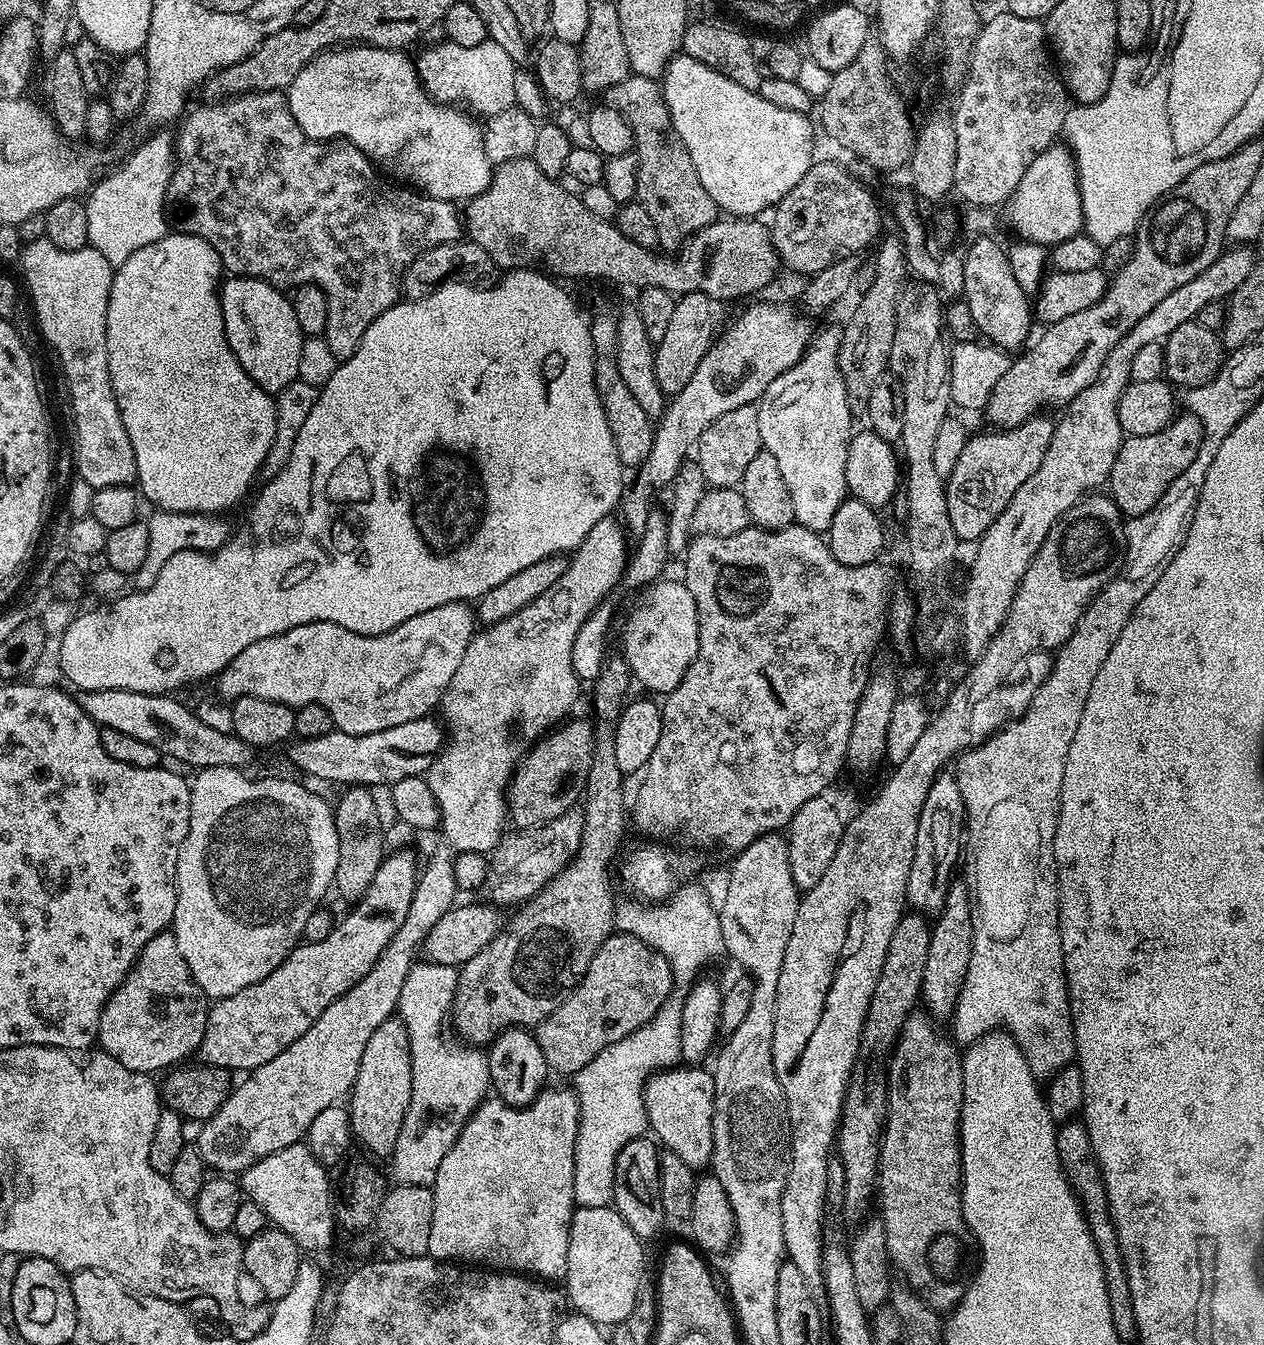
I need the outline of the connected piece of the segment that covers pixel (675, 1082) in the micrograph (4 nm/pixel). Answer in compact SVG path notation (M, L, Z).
M704 1066L665 1068L655 1072L644 1084L644 1105L648 1111L651 1135L661 1145L664 1143L663 1147L667 1151L678 1154L678 1158L682 1158L682 1162L694 1170L707 1169L712 1163L715 1093L712 1073L707 1067L704 1069Z

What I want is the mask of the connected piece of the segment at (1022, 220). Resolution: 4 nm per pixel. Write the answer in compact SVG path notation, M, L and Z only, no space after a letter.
M1064 146L1048 148L1022 174L1022 182L1009 198L1008 224L1021 240L1029 240L1041 246L1051 246L1071 236L1081 235L1084 227L1084 211L1080 197L1080 183L1076 177L1076 161Z

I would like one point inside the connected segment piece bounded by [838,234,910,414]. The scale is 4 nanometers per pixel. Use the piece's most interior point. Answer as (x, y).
(865, 342)

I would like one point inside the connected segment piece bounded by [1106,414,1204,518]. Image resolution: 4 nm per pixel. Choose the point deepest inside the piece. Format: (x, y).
(1146, 466)

